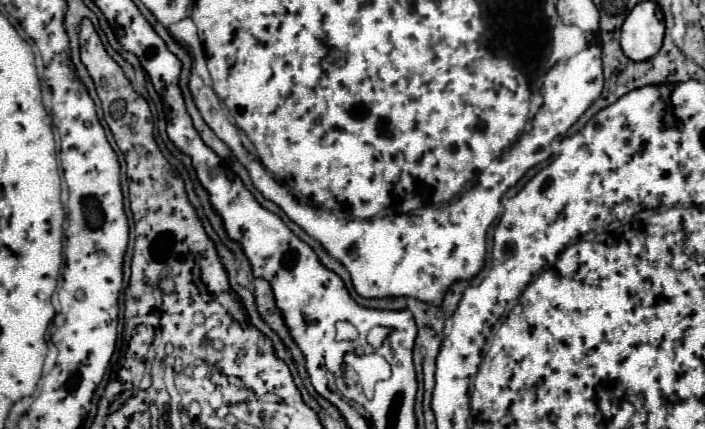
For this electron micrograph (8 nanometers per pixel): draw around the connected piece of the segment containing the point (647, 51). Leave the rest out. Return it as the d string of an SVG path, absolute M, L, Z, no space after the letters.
M640 1L630 15L626 17L624 25L622 25L622 51L626 53L628 59L632 61L646 61L650 57L654 57L658 53L658 49L662 47L662 37L664 37L664 21L658 17L658 7L652 1Z

